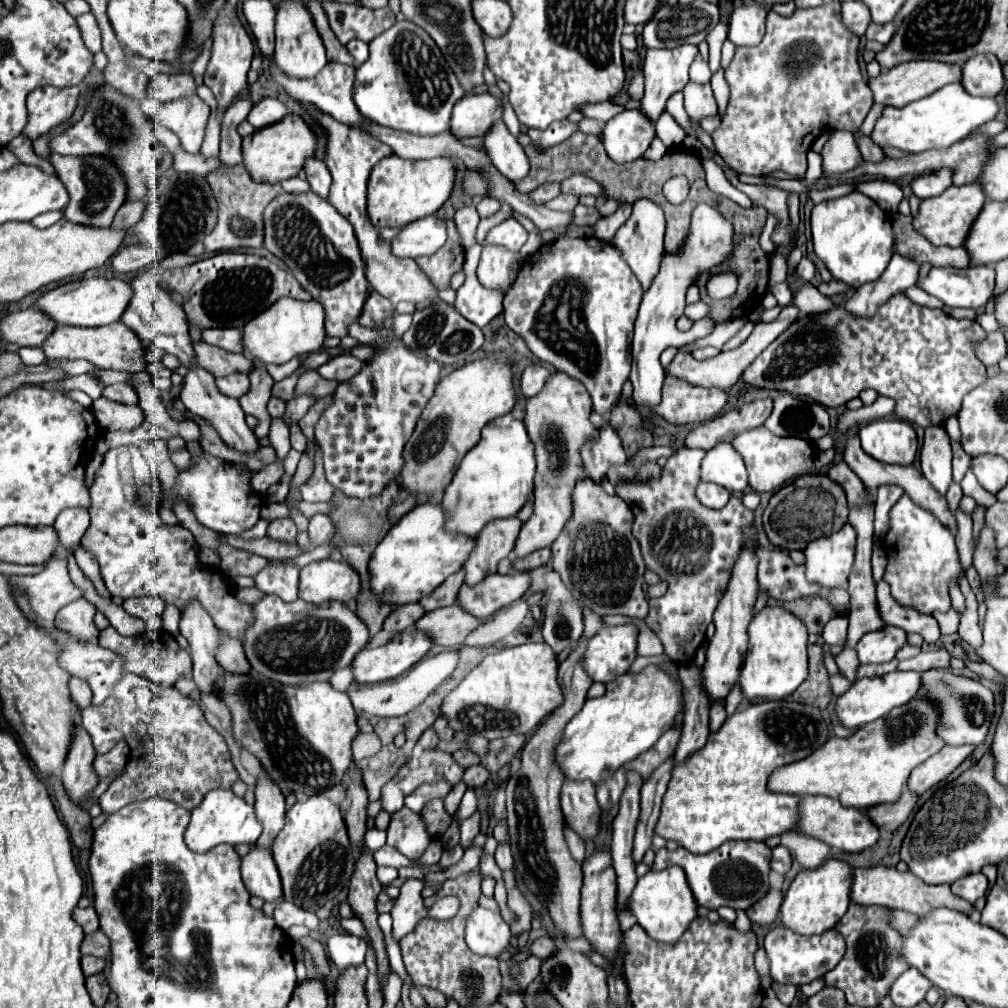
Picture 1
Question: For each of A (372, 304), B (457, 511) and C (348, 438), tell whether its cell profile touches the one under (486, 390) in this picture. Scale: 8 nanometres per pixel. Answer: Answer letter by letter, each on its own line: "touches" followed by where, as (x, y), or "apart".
A: apart
B: touches (471, 448)
C: touches (415, 426)

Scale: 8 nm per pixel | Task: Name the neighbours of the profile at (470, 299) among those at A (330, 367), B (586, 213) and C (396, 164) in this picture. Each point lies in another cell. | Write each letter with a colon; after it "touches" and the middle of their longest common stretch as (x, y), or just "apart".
A: apart
B: apart
C: apart

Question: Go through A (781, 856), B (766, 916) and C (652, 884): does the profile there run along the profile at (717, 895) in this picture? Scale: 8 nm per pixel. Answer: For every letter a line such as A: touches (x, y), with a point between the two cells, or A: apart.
A: touches (769, 862)
B: touches (760, 899)
C: touches (685, 877)

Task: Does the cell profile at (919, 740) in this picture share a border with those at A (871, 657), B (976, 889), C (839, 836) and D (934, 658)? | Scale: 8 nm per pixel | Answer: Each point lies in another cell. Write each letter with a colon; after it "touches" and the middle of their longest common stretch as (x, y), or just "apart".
A: apart
B: apart
C: touches (834, 797)
D: apart

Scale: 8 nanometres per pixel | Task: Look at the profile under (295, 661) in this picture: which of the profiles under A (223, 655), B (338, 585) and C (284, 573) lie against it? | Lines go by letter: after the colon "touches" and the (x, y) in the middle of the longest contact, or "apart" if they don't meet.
A: touches (245, 654)
B: touches (327, 602)
C: touches (285, 601)

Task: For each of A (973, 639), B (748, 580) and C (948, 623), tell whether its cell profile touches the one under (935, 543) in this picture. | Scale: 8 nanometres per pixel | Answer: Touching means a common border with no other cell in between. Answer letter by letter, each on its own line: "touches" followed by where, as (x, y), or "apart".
A: touches (958, 573)
B: apart
C: touches (942, 612)

